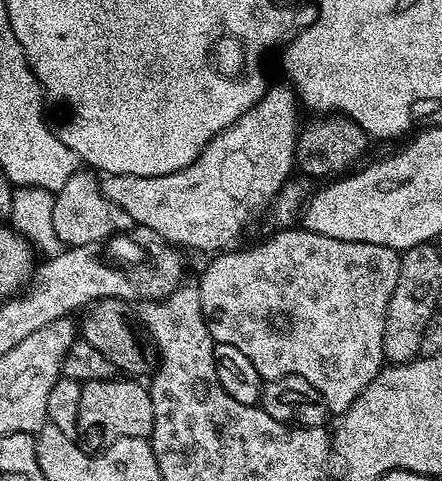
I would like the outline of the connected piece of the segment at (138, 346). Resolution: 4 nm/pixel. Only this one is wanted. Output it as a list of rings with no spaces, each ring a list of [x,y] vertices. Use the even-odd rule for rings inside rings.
[[[125,299],[94,301],[85,309],[84,315],[86,317],[83,318],[82,324],[80,320],[80,336],[81,339],[88,342],[88,346],[100,350],[100,354],[104,354],[104,358],[108,358],[108,362],[112,362],[112,366],[119,373],[130,378],[146,378],[158,367],[158,354],[154,341],[140,327],[139,321],[136,319],[135,309],[133,307],[130,309],[129,306],[130,304]]]

